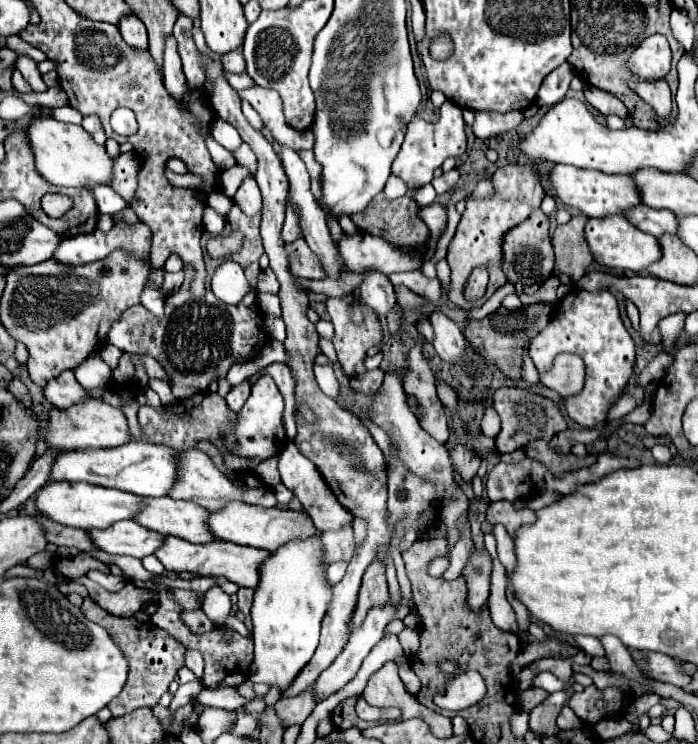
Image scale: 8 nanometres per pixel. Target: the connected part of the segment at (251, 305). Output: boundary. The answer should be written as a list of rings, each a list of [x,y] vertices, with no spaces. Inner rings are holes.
[[[205,231],[201,237],[203,257],[207,265],[207,293],[203,297],[195,297],[191,293],[191,281],[195,277],[195,269],[183,269],[185,281],[175,295],[165,297],[165,313],[163,317],[155,317],[143,305],[129,307],[117,323],[111,325],[107,333],[107,341],[121,351],[129,353],[147,353],[161,363],[169,377],[171,391],[177,399],[191,397],[195,393],[205,393],[211,381],[219,381],[227,375],[231,365],[239,361],[253,361],[259,357],[259,337],[261,337],[261,311],[255,301],[255,295],[249,293],[239,305],[221,303],[209,289],[209,277],[221,259],[213,259],[207,253],[207,241],[211,235]],[[139,327],[143,333],[139,335]]]

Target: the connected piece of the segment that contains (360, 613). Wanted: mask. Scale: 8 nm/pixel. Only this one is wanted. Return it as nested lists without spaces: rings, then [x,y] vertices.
[[[373,561],[365,575],[363,575],[363,585],[359,591],[359,599],[357,599],[357,609],[353,613],[353,627],[359,627],[361,621],[365,619],[367,611],[373,605],[383,605],[389,599],[387,593],[387,577],[385,577],[385,567],[381,565],[381,561]]]

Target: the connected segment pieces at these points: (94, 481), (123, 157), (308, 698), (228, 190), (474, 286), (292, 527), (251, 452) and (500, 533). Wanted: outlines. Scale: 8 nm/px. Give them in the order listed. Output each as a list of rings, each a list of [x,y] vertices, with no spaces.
[[[129,441],[121,447],[111,449],[81,449],[81,451],[59,451],[55,455],[49,479],[51,481],[83,481],[91,485],[121,489],[137,493],[141,497],[163,497],[173,487],[177,477],[177,453],[167,445],[135,443]]]
[[[121,153],[113,163],[113,183],[109,185],[113,187],[115,193],[119,193],[125,199],[127,207],[131,207],[137,191],[139,169],[141,169],[141,163],[135,153]]]
[[[313,683],[309,689],[305,689],[305,693],[297,697],[279,699],[275,703],[275,709],[283,725],[289,727],[295,723],[303,723],[309,717],[309,713],[315,709],[315,705],[317,705],[317,693],[315,693],[315,683]]]
[[[235,165],[231,169],[225,169],[223,175],[221,175],[221,189],[223,189],[223,193],[227,197],[233,197],[247,175],[249,175],[249,169],[245,169],[243,165]]]
[[[477,267],[471,273],[469,277],[469,283],[467,283],[467,289],[464,289],[463,293],[467,299],[481,298],[486,290],[488,283],[488,272],[485,267]]]
[[[229,501],[219,511],[209,513],[209,531],[217,539],[233,541],[237,545],[249,545],[265,551],[273,551],[279,545],[293,539],[307,539],[315,533],[313,521],[301,511],[277,509],[277,507],[261,507],[261,505],[245,505],[243,501]]]
[[[269,375],[259,377],[259,381],[251,387],[251,397],[245,401],[243,409],[237,413],[237,425],[223,431],[223,441],[229,453],[247,459],[269,459],[281,453],[287,445],[287,435],[283,427],[283,397]]]
[[[493,525],[493,537],[497,541],[497,559],[501,561],[501,565],[511,571],[513,569],[513,561],[515,561],[515,555],[513,555],[513,541],[511,541],[511,535],[507,533],[505,527],[501,525]]]

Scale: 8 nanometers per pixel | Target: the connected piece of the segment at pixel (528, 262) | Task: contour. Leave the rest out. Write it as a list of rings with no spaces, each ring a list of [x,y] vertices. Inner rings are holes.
[[[533,211],[527,221],[517,225],[517,229],[511,229],[505,235],[503,241],[503,255],[505,255],[505,275],[511,283],[521,281],[525,285],[531,283],[543,283],[547,277],[553,273],[555,265],[555,255],[553,255],[553,245],[549,241],[549,217],[543,215],[543,211]]]

